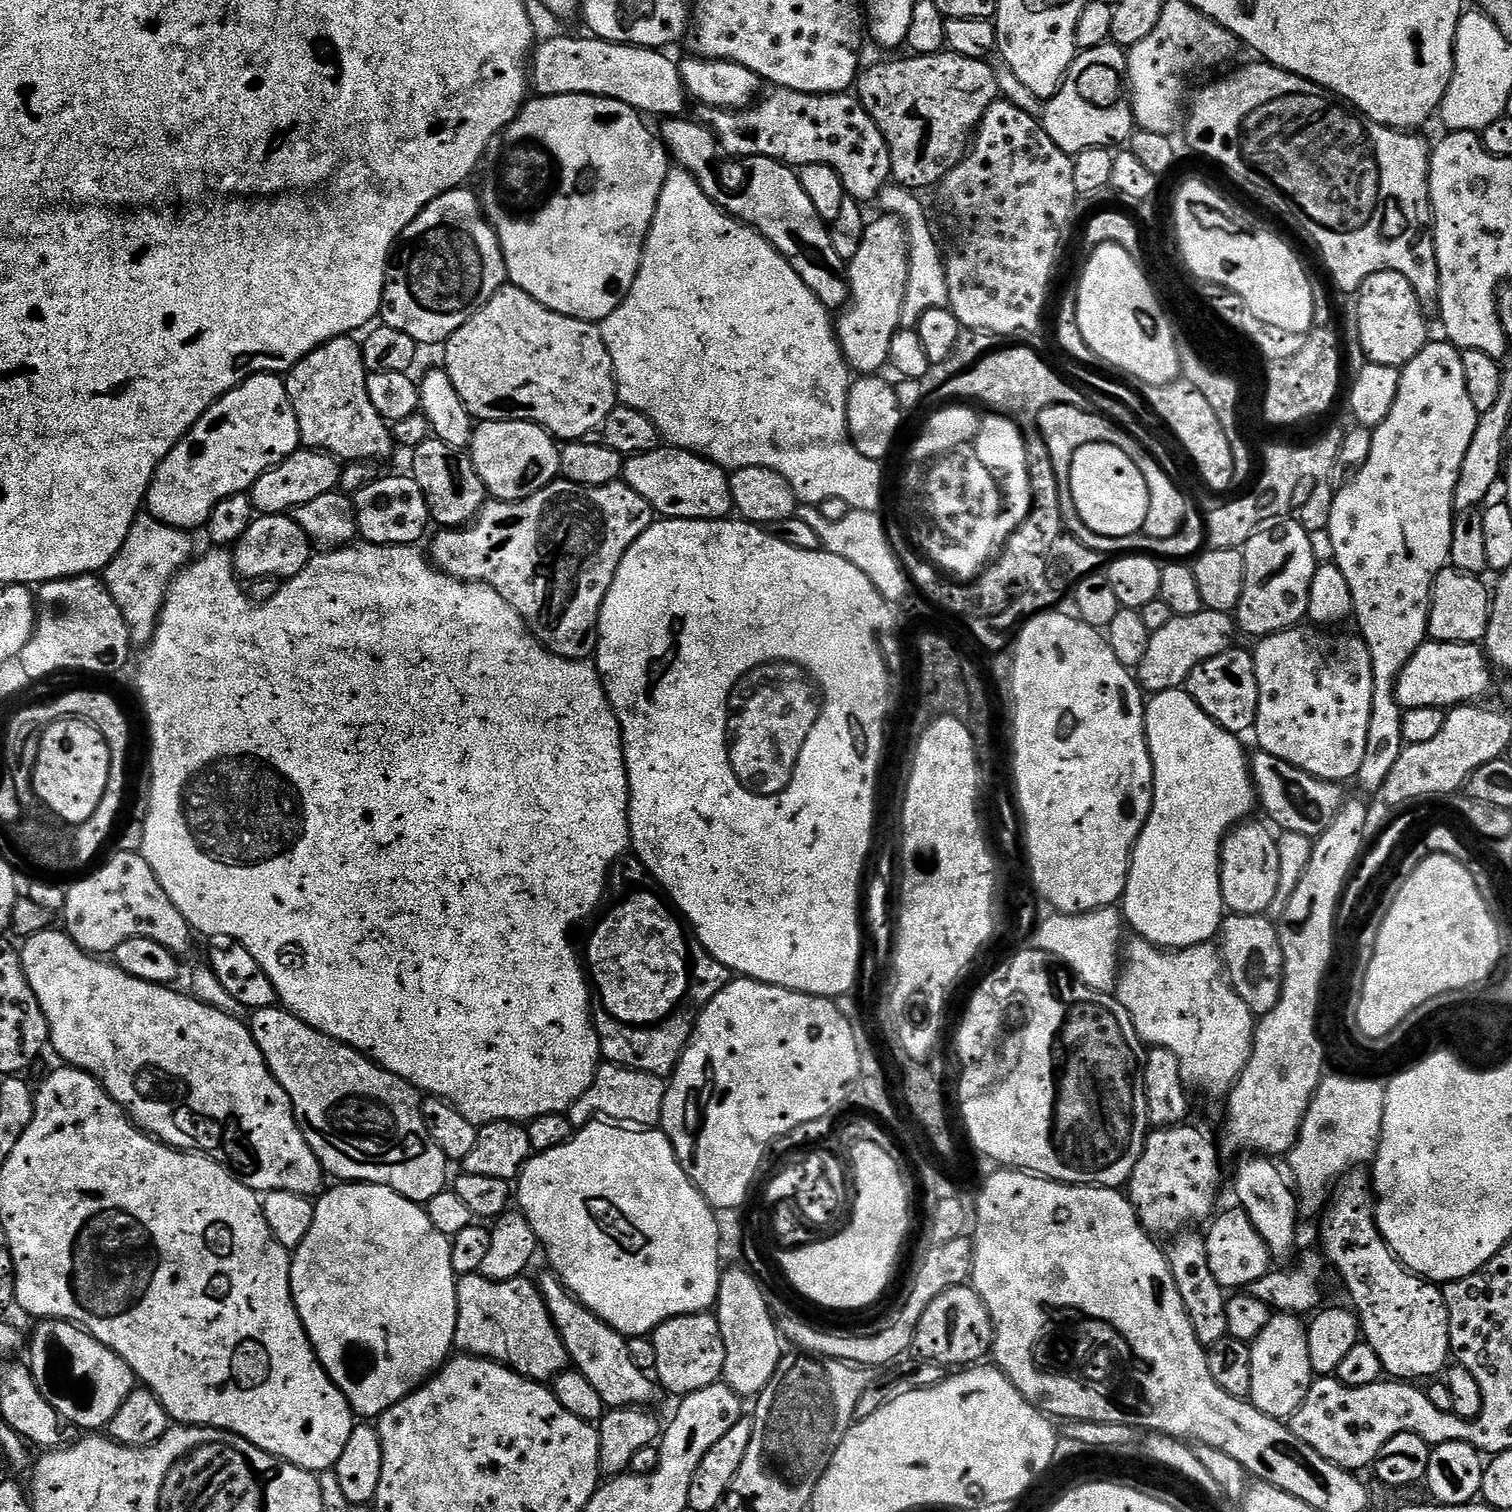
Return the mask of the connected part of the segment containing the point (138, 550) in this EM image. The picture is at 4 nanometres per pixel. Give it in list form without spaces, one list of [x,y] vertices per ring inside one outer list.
[[[142,512],[132,523],[122,550],[105,568],[102,579],[122,611],[135,647],[147,647],[152,640],[173,578],[193,559],[195,550],[191,536],[185,529],[168,527],[161,520]]]

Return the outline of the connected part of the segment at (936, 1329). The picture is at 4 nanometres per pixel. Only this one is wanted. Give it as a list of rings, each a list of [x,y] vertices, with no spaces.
[[[971,1286],[947,1288],[930,1306],[916,1327],[911,1351],[920,1355],[921,1361],[929,1364],[949,1366],[976,1366],[983,1356],[987,1357],[994,1347],[992,1319],[982,1298]]]

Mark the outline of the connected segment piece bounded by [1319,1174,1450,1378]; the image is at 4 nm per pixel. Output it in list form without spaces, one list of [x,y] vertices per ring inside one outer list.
[[[1345,1174],[1335,1185],[1330,1203],[1322,1212],[1324,1217],[1320,1220],[1319,1247],[1327,1263],[1336,1264],[1337,1274],[1344,1279],[1344,1288],[1352,1295],[1351,1307],[1358,1313],[1360,1331],[1366,1337],[1367,1344],[1376,1351],[1378,1358],[1384,1361],[1385,1373],[1392,1378],[1439,1377],[1449,1363],[1447,1360],[1450,1360],[1448,1311],[1444,1293],[1439,1287],[1418,1278],[1415,1272],[1408,1271],[1386,1247],[1382,1234],[1376,1231],[1376,1218],[1370,1207],[1369,1177],[1356,1175]]]

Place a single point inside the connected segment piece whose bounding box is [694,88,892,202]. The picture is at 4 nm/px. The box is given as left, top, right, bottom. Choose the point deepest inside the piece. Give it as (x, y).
(832, 128)

